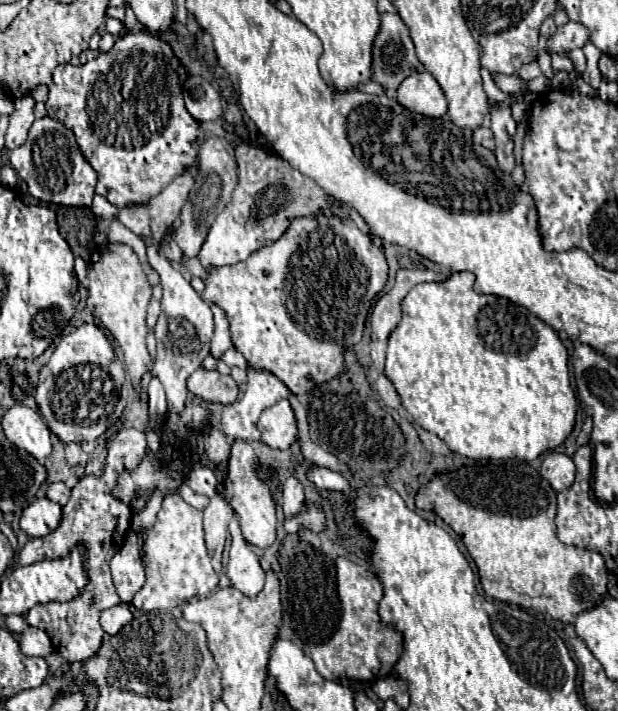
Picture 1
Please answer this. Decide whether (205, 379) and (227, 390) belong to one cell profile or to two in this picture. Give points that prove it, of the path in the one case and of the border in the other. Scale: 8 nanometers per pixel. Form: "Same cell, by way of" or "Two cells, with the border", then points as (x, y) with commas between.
Same cell, by way of (215, 388)

